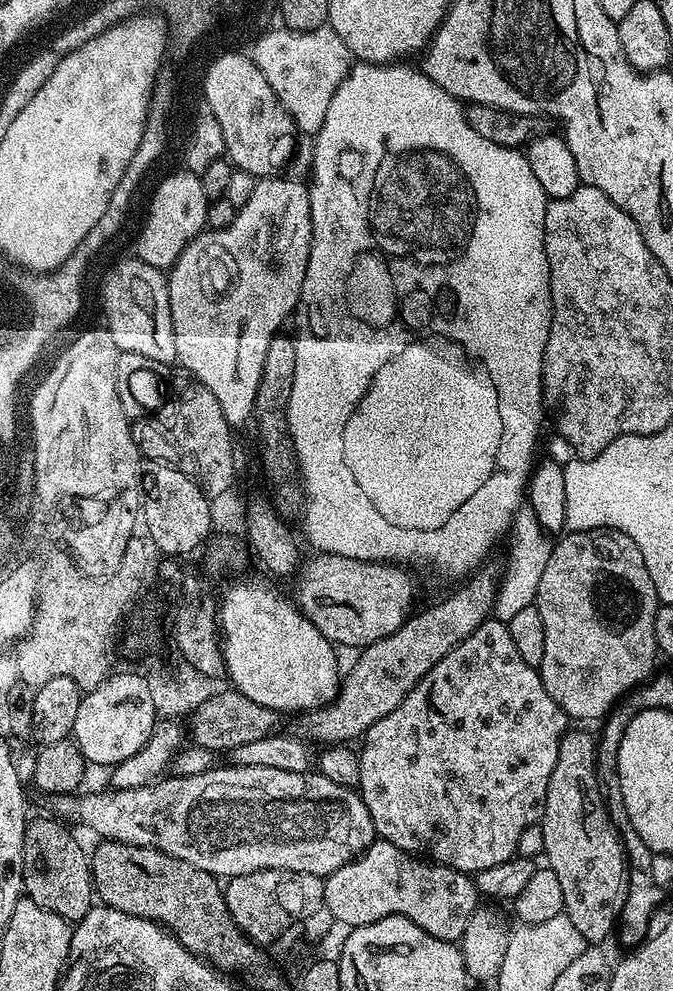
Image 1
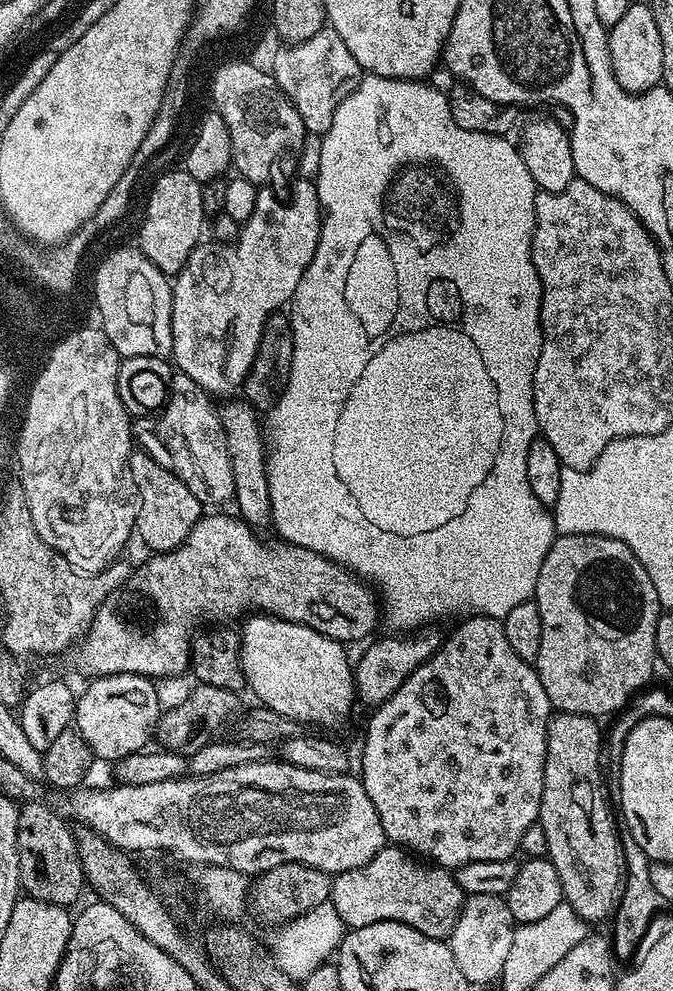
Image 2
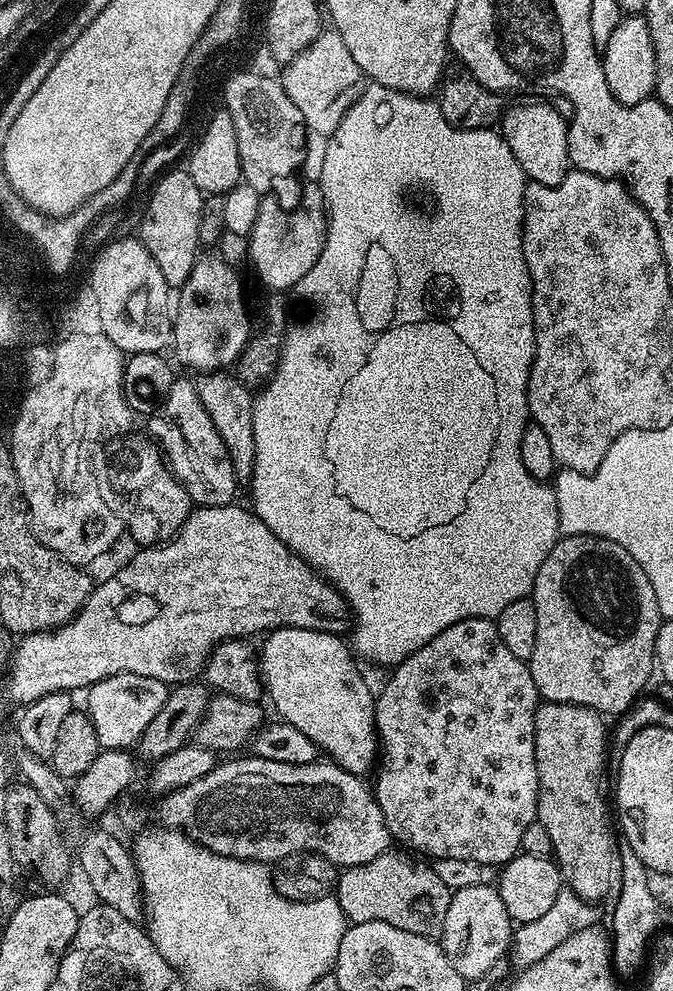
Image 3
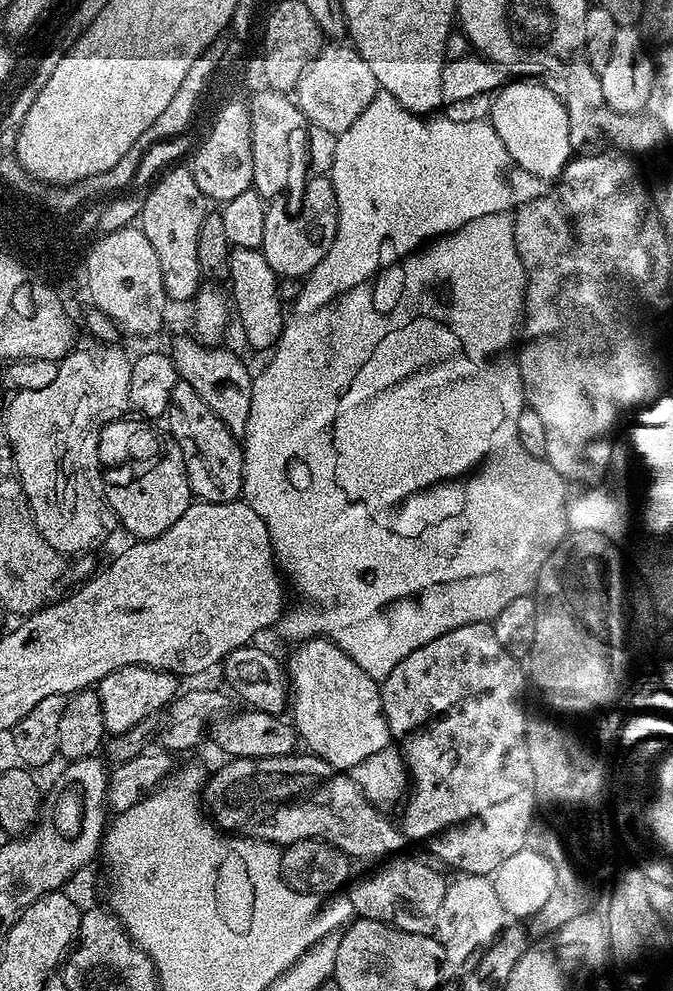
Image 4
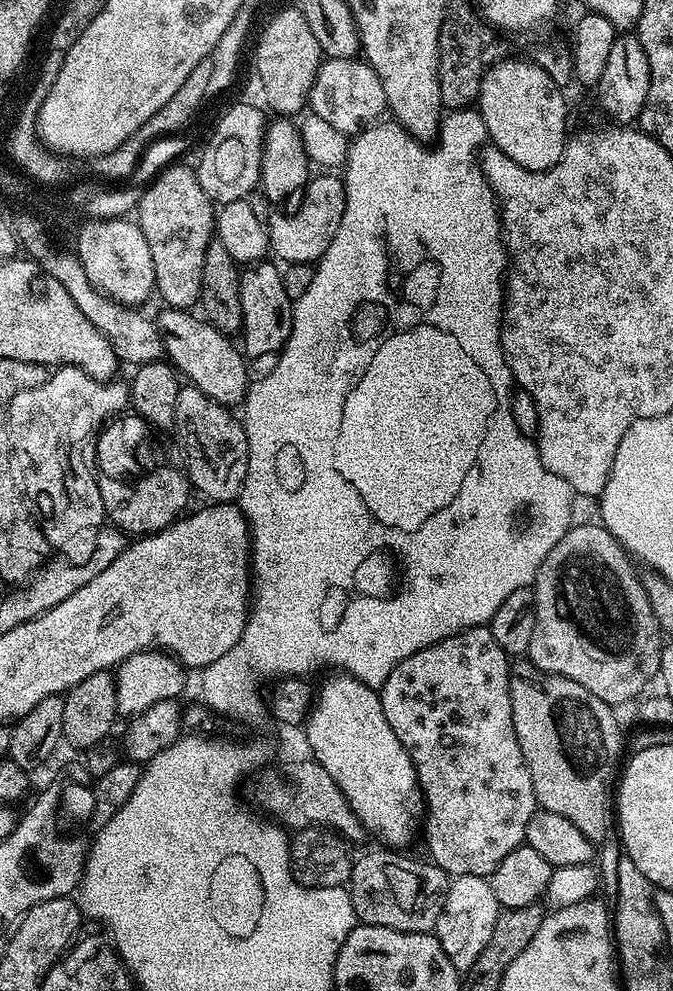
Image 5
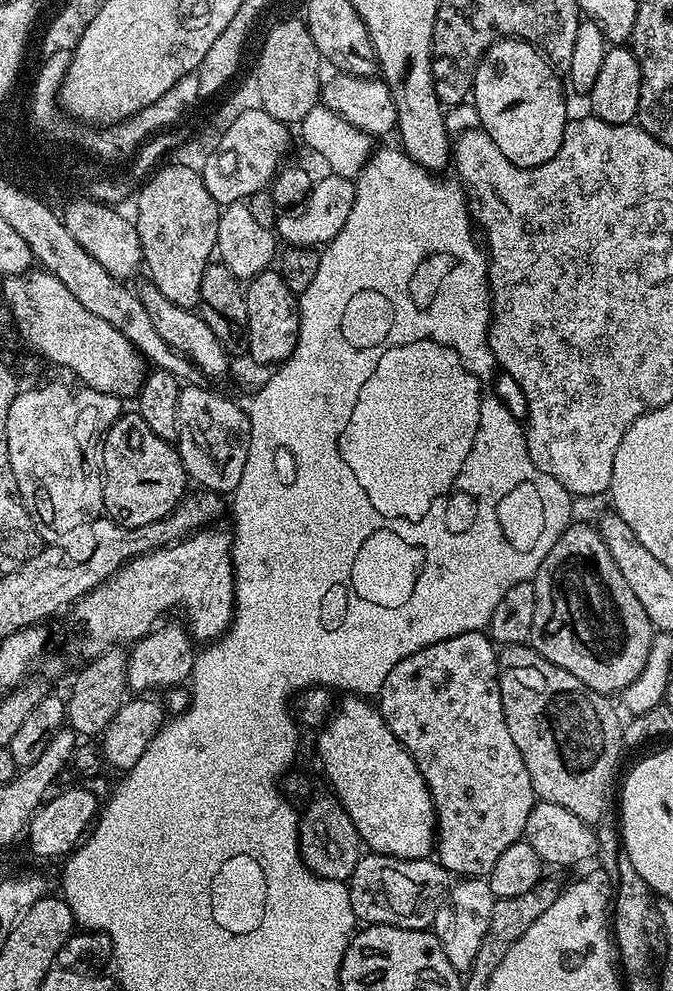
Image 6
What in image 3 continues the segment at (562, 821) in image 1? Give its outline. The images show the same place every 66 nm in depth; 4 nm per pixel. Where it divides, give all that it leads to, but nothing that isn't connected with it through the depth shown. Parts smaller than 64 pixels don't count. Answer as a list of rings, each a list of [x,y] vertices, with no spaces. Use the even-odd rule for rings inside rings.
[[[540,706],[534,718],[534,746],[538,766],[536,820],[546,826],[546,834],[550,834],[552,856],[556,867],[560,869],[563,883],[581,899],[591,902],[601,902],[608,895],[609,899],[619,889],[622,874],[618,832],[610,815],[609,801],[608,804],[604,801],[604,763],[608,760],[608,744],[610,748],[610,732],[604,729],[604,720],[605,717],[593,708],[579,706]]]

